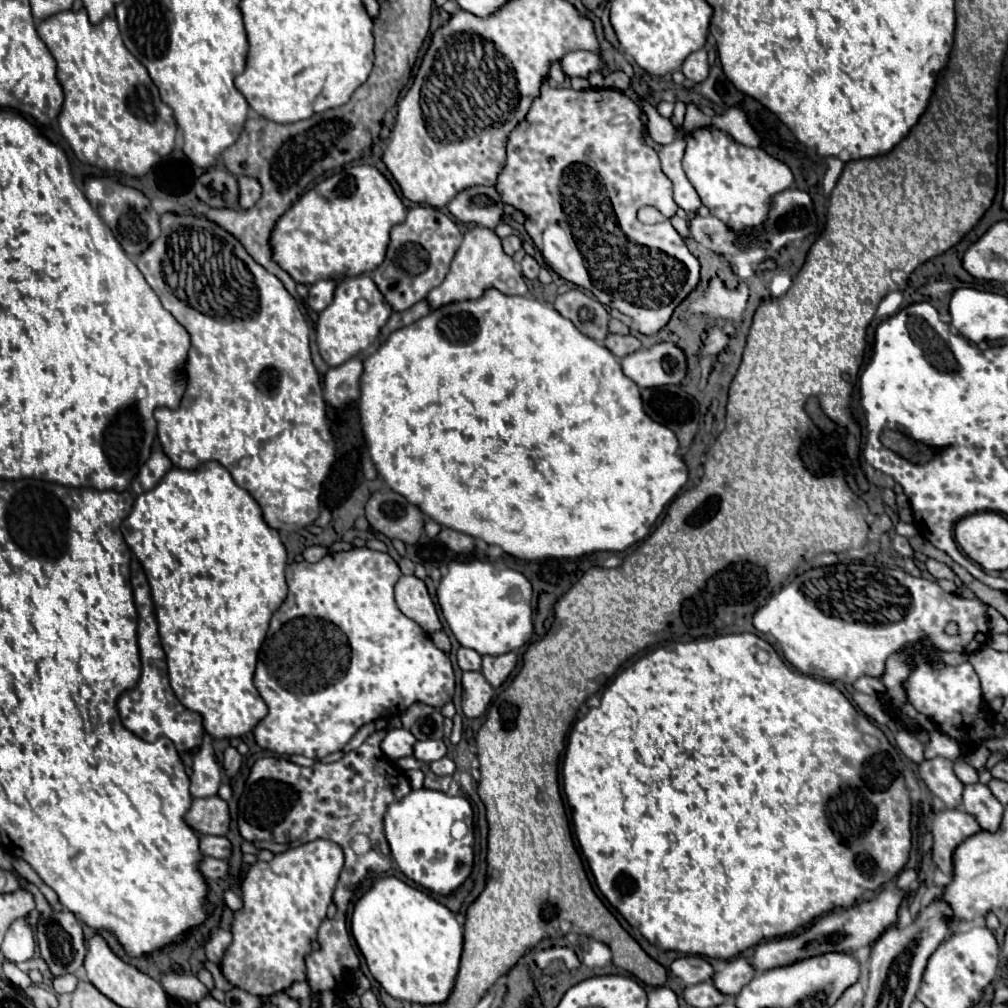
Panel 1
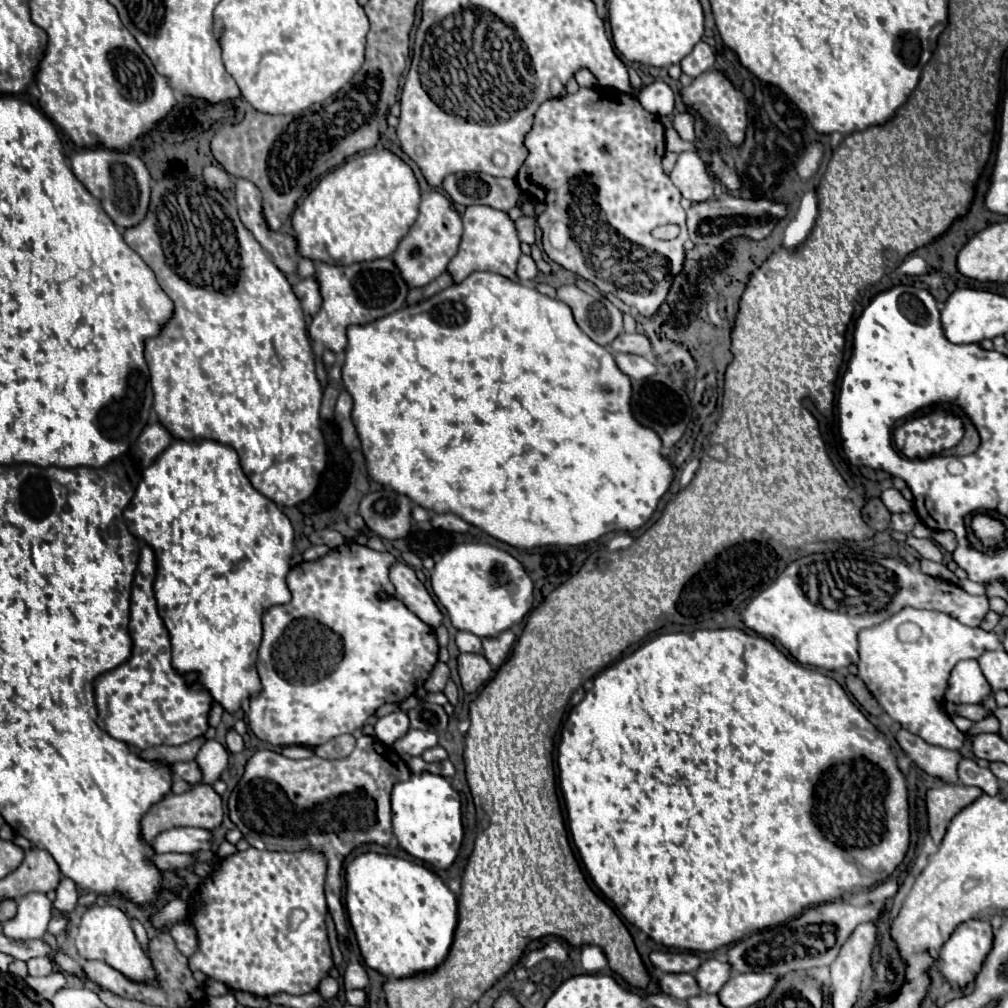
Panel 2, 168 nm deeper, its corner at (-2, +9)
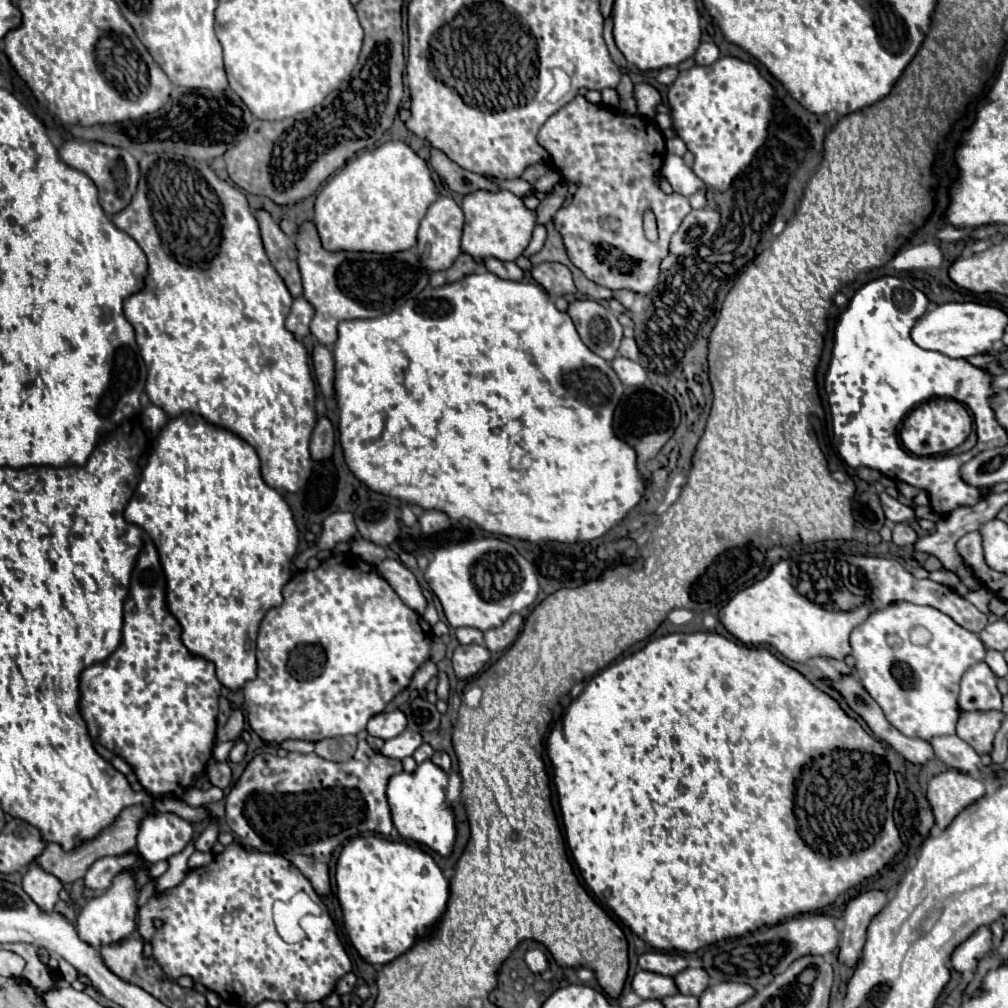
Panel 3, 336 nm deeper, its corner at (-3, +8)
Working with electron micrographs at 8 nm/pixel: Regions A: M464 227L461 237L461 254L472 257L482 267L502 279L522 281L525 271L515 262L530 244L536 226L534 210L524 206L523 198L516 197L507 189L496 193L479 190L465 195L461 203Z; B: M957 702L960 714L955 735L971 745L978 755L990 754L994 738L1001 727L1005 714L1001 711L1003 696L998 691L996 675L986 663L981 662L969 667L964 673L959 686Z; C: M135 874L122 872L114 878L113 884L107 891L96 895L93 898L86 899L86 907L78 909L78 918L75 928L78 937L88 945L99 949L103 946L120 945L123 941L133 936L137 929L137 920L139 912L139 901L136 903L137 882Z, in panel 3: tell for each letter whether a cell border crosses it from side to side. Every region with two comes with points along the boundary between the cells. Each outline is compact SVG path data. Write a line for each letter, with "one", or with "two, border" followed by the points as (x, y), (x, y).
A: two, border (514, 262), (489, 257), (481, 264)
B: two, border (1000, 710), (980, 710), (960, 711)
C: one

